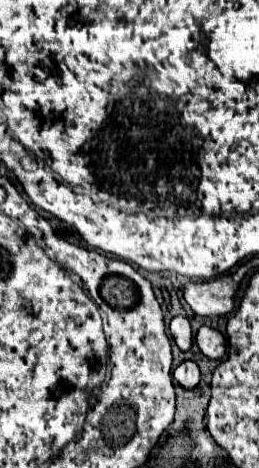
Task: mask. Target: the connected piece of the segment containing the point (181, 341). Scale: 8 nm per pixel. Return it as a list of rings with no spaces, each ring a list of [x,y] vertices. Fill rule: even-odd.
[[[177,315],[177,317],[171,319],[169,329],[171,329],[171,335],[173,335],[177,347],[183,349],[183,351],[187,351],[187,349],[191,347],[191,337],[193,337],[193,333],[191,333],[191,325],[189,325],[189,319],[183,317],[183,315]]]

